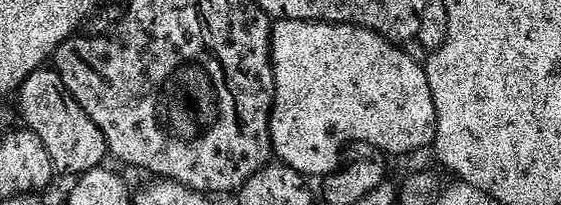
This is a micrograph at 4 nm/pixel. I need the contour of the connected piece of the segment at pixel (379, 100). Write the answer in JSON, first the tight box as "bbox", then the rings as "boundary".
{"bbox":[269,20,435,178],"boundary":[[[275,20],[271,30],[271,76],[275,84],[273,83],[273,103],[269,125],[274,155],[286,167],[297,170],[305,177],[326,178],[341,167],[339,155],[342,154],[346,144],[368,144],[369,147],[376,148],[376,150],[371,149],[376,153],[388,152],[391,156],[407,156],[410,152],[421,151],[422,148],[430,149],[435,143],[433,94],[429,90],[424,65],[414,64],[403,51],[402,47],[392,44],[384,36],[379,36],[367,28],[357,28],[354,24],[324,24],[313,20]]]}

